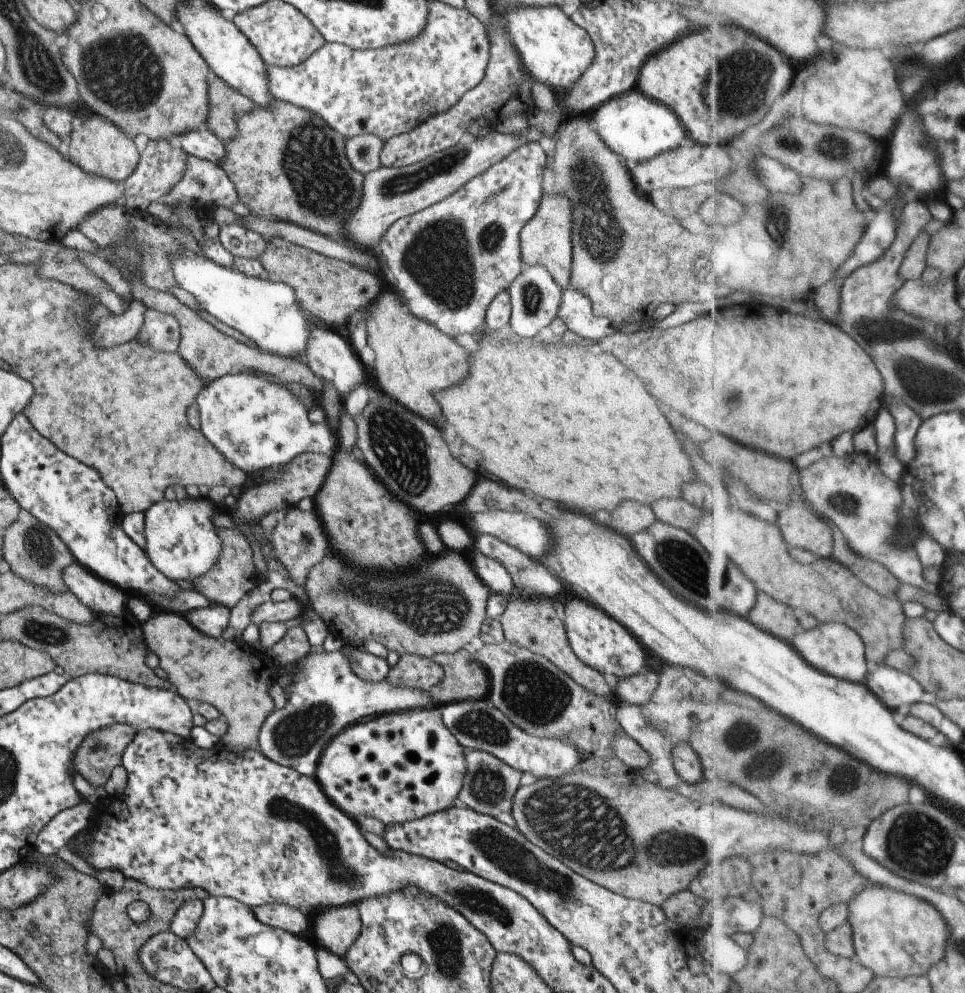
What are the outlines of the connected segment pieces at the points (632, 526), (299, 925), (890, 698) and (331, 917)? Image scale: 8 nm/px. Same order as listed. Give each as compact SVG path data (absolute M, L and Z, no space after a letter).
M621 500L609 512L609 527L615 532L629 538L635 532L645 530L656 518L650 506L635 502L635 500Z
M269 903L251 907L250 910L259 922L293 936L298 936L307 928L307 914L290 906Z
M885 664L872 667L866 685L893 711L925 698L925 688L913 676Z
M356 905L334 906L310 915L313 939L331 954L341 957L355 942L361 923Z

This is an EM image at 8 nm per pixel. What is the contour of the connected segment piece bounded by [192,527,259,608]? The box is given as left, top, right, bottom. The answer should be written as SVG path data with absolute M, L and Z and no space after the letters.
M216 528L221 540L221 554L213 562L213 566L206 570L206 573L193 580L194 592L203 595L207 600L222 604L231 608L247 592L257 587L259 578L253 564L253 555L245 535L236 528Z

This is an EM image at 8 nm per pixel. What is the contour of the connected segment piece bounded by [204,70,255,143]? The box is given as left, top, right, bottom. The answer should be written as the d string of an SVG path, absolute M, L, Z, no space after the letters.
M211 70L207 72L207 120L204 127L222 143L237 134L235 116L249 112L255 105L247 96L227 86Z

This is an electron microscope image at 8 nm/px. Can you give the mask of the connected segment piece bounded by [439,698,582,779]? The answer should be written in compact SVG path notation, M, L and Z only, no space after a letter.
M465 700L440 706L443 726L449 730L451 736L457 740L464 750L479 750L489 753L497 760L501 760L507 766L520 773L529 772L537 779L556 779L578 770L578 764L582 761L577 746L567 738L541 738L529 734L515 724L509 722L497 708L493 708L490 701Z

